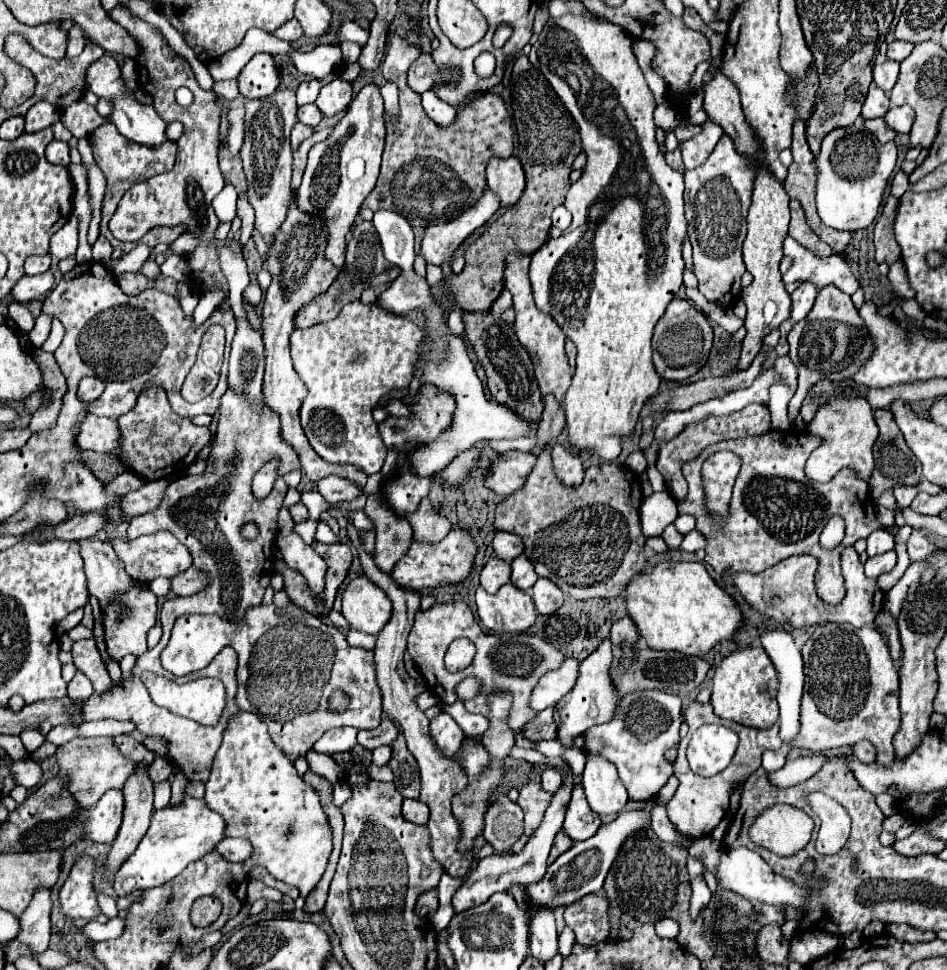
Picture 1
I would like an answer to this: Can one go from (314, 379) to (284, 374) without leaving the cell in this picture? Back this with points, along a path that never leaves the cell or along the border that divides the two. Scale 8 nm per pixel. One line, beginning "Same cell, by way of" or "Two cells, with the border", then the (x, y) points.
Two cells, with the border (295, 329), (290, 334), (290, 352), (293, 367), (308, 387), (307, 398), (304, 400), (300, 410), (301, 425), (310, 446), (323, 459)

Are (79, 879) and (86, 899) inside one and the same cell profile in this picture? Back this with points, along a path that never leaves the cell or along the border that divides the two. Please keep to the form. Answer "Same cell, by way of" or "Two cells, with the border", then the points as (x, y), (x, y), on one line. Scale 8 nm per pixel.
Same cell, by way of (82, 890)

